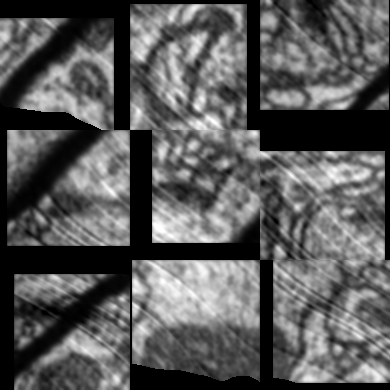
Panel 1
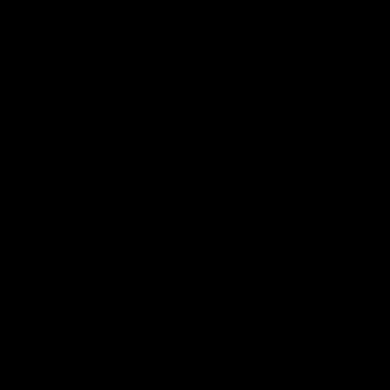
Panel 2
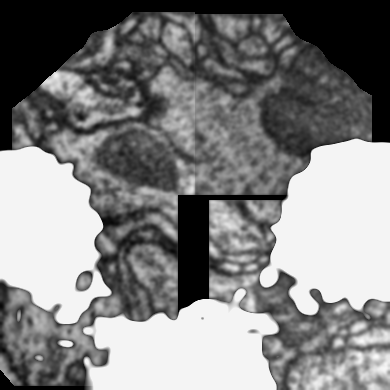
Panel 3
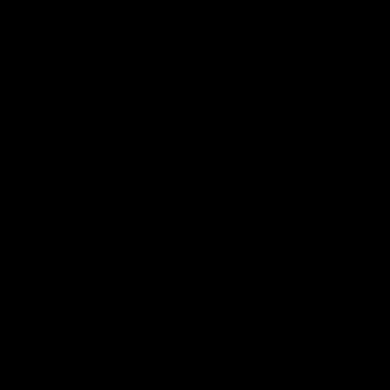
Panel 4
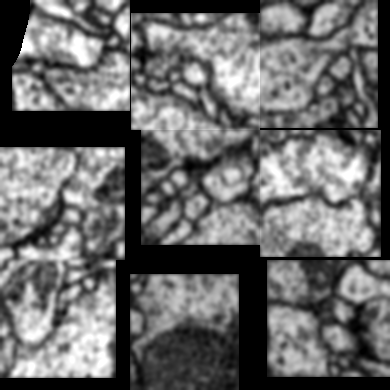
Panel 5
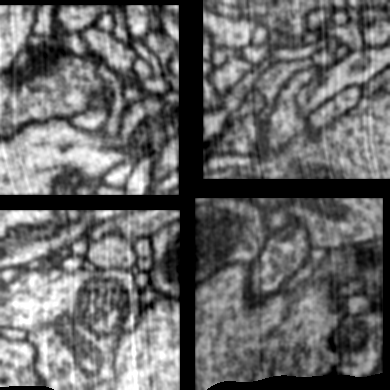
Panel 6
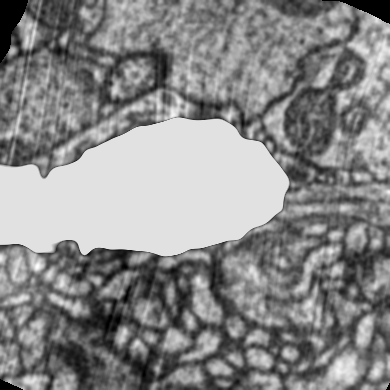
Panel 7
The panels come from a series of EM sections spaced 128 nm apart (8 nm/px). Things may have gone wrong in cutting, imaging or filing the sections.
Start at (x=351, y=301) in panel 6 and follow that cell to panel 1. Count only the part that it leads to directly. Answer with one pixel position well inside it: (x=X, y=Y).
(x=379, y=279)

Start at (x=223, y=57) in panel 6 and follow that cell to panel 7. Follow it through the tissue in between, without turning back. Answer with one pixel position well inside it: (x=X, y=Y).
(x=106, y=267)

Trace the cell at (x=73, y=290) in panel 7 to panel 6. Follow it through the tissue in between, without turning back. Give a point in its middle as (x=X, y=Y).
(x=229, y=34)

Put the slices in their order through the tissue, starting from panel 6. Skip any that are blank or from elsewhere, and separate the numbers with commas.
6, 7, 1, 3, 5

